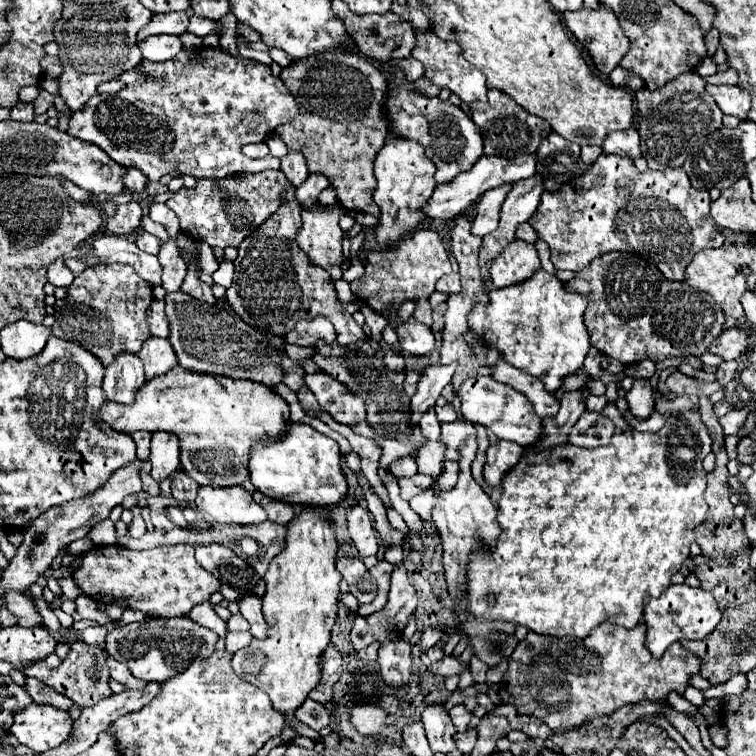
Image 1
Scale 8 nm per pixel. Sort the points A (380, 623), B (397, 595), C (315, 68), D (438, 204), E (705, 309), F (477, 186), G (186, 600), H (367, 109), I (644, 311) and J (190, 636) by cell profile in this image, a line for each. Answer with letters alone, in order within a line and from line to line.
A B
C H
D F
E I
G
J

